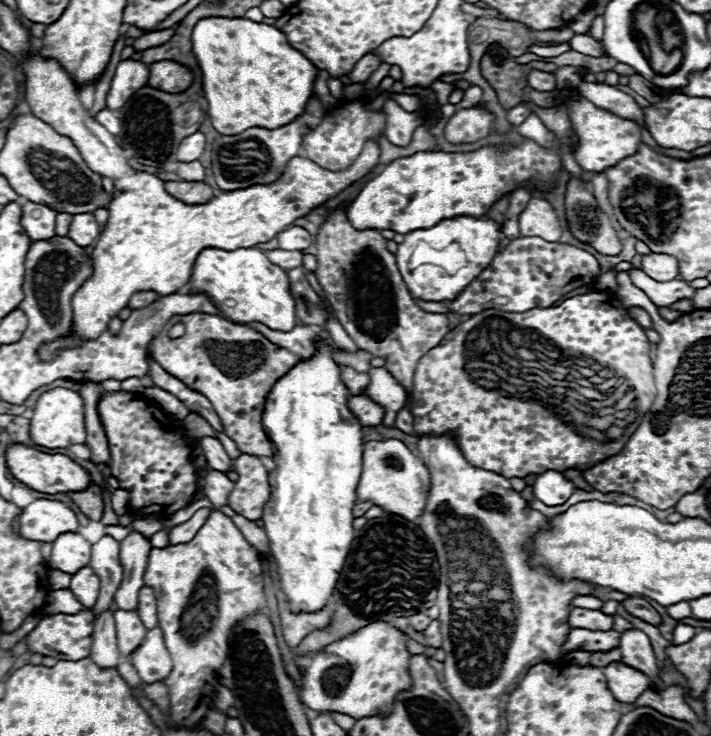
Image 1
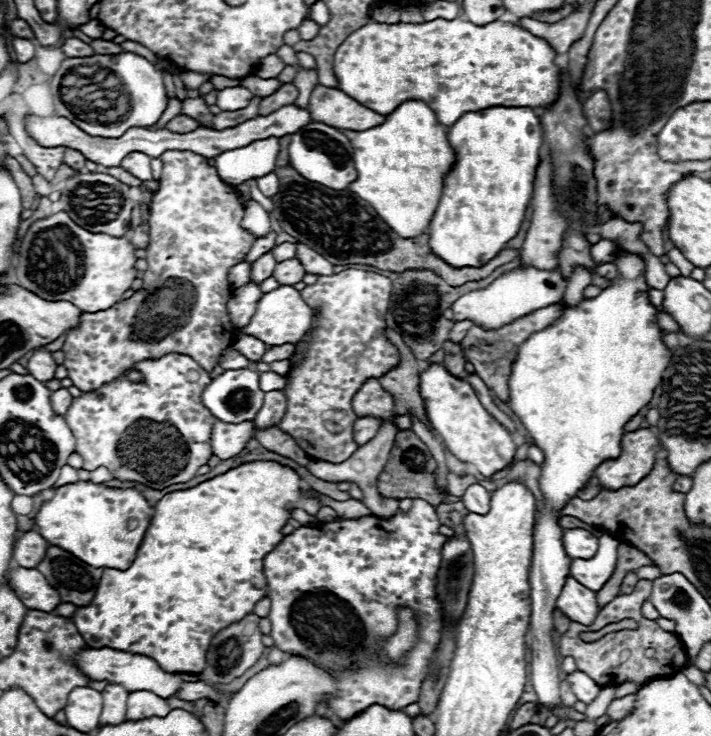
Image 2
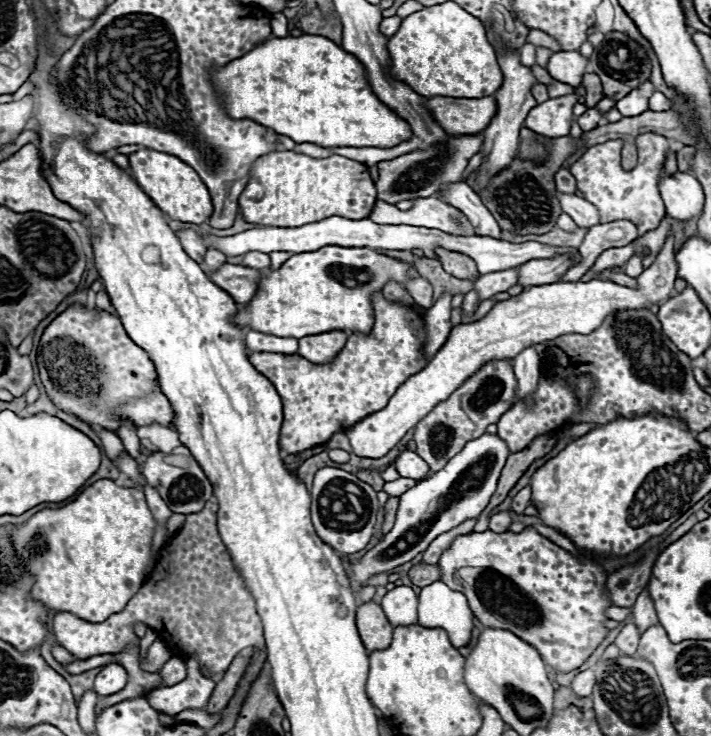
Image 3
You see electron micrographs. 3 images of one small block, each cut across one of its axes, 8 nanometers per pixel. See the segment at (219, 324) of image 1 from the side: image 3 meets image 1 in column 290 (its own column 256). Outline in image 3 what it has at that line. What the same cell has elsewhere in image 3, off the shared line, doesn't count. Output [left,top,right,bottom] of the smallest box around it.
[248,292,426,454]

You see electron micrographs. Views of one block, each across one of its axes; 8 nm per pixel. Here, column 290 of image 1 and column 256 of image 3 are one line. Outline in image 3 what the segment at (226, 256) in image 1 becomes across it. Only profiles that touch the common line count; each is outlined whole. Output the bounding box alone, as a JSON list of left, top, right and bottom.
[234,246,432,338]

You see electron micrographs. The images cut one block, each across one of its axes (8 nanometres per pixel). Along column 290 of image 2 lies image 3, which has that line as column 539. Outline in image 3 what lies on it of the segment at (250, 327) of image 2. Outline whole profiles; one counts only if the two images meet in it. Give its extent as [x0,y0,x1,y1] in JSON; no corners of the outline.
[346,242,678,458]

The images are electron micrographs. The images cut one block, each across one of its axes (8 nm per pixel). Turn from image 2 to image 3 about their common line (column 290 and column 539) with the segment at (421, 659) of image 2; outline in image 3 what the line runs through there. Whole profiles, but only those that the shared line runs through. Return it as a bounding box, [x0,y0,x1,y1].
[438,526,614,672]

